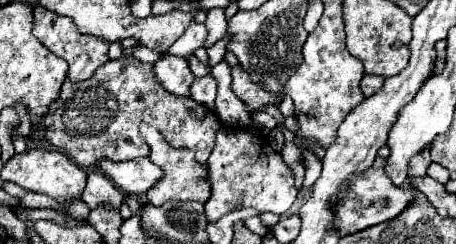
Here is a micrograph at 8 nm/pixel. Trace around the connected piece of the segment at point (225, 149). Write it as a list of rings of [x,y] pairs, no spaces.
[[[219,128],[215,148],[207,160],[207,182],[211,186],[211,198],[205,202],[209,222],[219,220],[237,206],[253,206],[259,212],[285,214],[297,198],[293,172],[283,162],[265,138],[259,138],[245,130]]]

